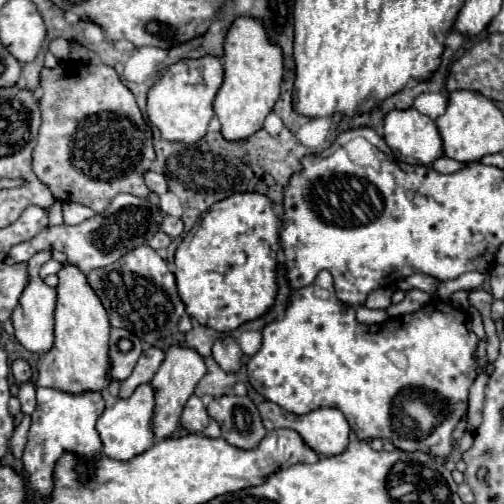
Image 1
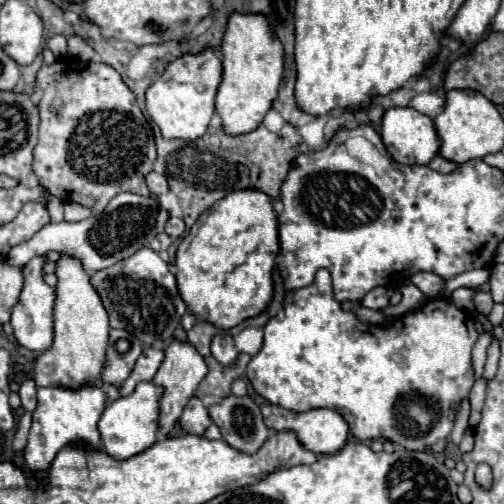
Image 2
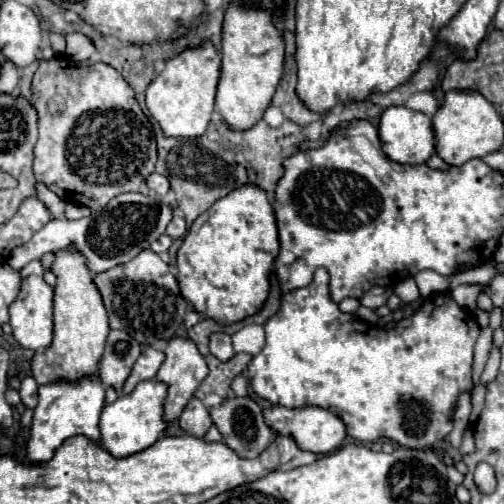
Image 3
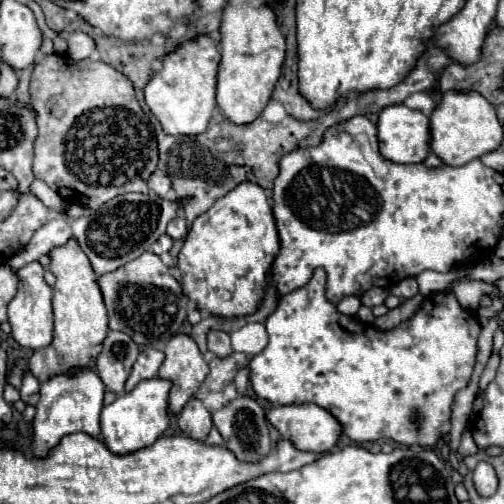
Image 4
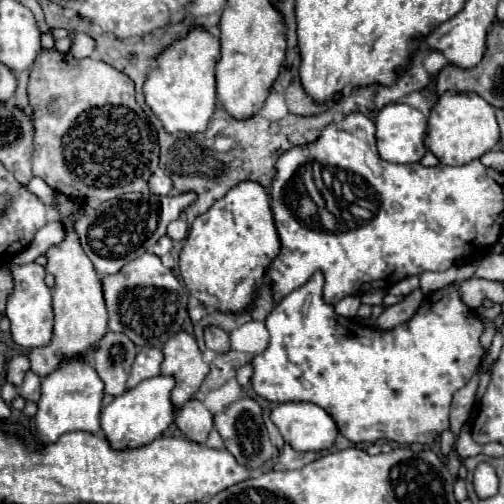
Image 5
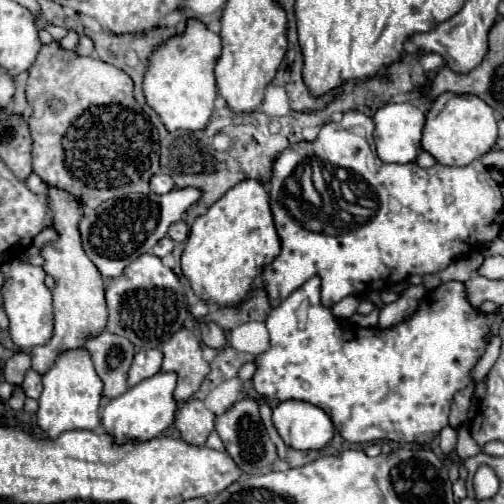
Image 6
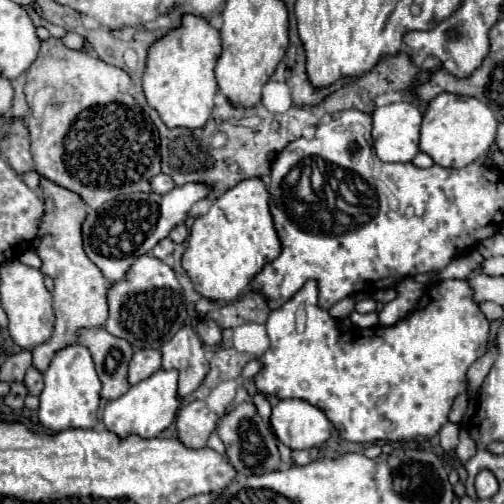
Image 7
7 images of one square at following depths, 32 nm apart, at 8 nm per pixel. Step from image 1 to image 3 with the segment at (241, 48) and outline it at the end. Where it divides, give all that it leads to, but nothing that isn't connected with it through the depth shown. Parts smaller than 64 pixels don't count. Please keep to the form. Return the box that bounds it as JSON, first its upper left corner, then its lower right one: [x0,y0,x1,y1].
[216,4,284,130]

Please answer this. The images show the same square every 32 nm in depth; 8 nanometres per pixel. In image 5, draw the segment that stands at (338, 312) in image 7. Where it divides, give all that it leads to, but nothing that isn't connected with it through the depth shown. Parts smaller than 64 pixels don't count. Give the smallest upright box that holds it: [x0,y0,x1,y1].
[334,296,360,318]

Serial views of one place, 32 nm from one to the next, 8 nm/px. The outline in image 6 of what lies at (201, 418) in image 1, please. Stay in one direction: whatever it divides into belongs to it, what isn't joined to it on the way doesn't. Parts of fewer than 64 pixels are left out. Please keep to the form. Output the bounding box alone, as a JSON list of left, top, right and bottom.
[176,400,214,444]

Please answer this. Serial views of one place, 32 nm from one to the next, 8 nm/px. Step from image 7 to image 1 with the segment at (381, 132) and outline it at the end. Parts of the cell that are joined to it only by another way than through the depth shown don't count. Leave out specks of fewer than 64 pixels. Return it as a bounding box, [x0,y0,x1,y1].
[384,108,444,166]

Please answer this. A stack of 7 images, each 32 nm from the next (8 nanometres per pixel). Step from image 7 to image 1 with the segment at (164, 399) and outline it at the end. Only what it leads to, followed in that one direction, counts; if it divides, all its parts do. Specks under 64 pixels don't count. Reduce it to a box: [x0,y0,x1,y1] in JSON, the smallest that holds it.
[96,384,154,460]

